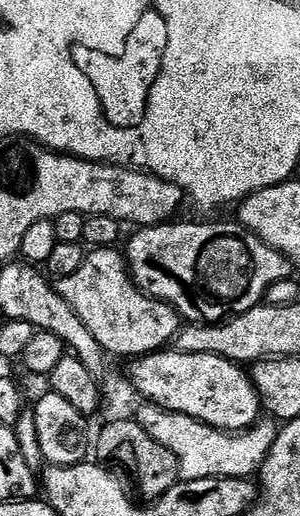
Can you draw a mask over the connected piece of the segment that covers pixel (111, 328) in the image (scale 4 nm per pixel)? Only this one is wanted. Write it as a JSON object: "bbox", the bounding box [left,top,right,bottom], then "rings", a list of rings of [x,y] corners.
{"bbox":[55,247,181,358],"rings":[[[118,247],[96,248],[75,274],[60,276],[55,288],[73,306],[77,318],[89,326],[89,334],[97,338],[104,353],[126,358],[147,356],[166,349],[181,329],[181,317],[172,304],[155,300],[135,283],[126,255]]]}

